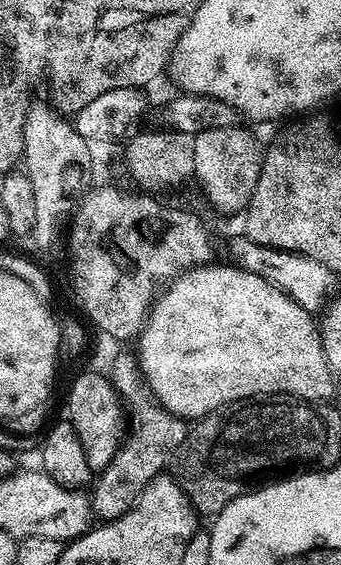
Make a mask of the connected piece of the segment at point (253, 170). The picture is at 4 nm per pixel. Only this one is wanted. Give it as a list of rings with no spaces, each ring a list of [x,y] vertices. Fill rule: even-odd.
[[[237,124],[204,131],[194,137],[196,167],[194,177],[202,184],[202,193],[214,209],[222,213],[241,214],[250,204],[262,170],[263,146],[246,129]]]

